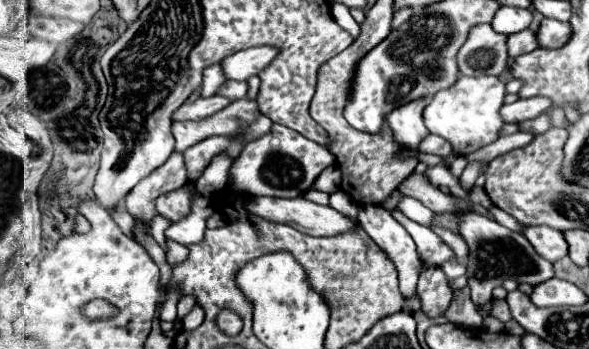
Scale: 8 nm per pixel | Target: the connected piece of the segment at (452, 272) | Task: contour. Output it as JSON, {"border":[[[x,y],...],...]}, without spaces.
{"border":[[[456,261],[445,262],[441,266],[441,269],[444,270],[444,273],[446,274],[448,281],[467,275],[466,267]]]}

